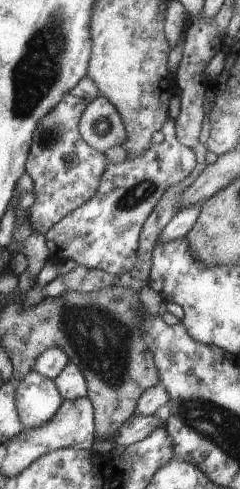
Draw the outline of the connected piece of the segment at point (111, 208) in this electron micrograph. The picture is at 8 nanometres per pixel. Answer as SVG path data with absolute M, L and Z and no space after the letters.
M169 121L161 128L163 141L153 144L135 160L126 160L113 164L109 162L101 176L96 196L81 204L65 219L45 232L48 249L47 260L53 265L75 261L85 268L121 276L132 271L137 262L139 234L148 216L161 201L169 186L181 182L195 170L197 160L195 152L183 144L176 136L175 121Z

